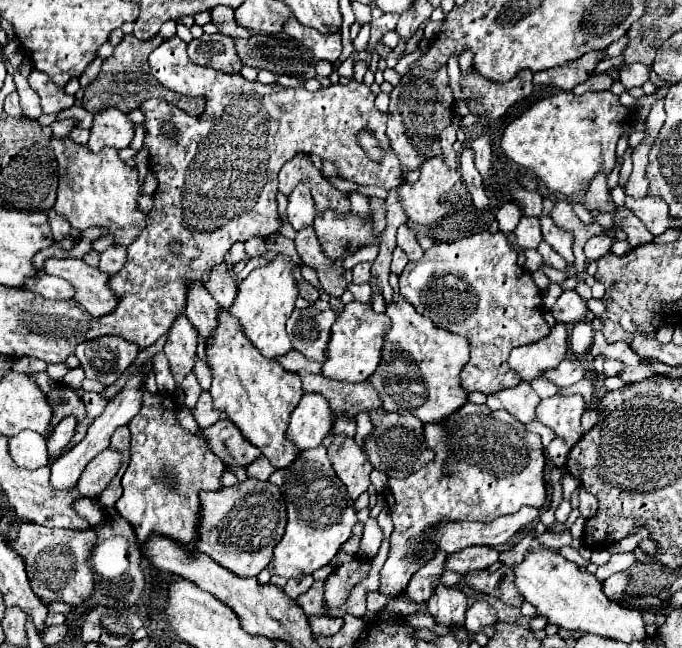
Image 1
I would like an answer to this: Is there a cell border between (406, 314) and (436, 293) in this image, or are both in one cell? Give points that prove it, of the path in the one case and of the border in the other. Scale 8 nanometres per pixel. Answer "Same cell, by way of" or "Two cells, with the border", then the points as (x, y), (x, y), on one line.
Two cells, with the border (398, 287), (402, 297), (407, 299), (408, 303), (411, 303), (417, 312), (427, 315), (428, 319), (431, 319), (438, 326)

